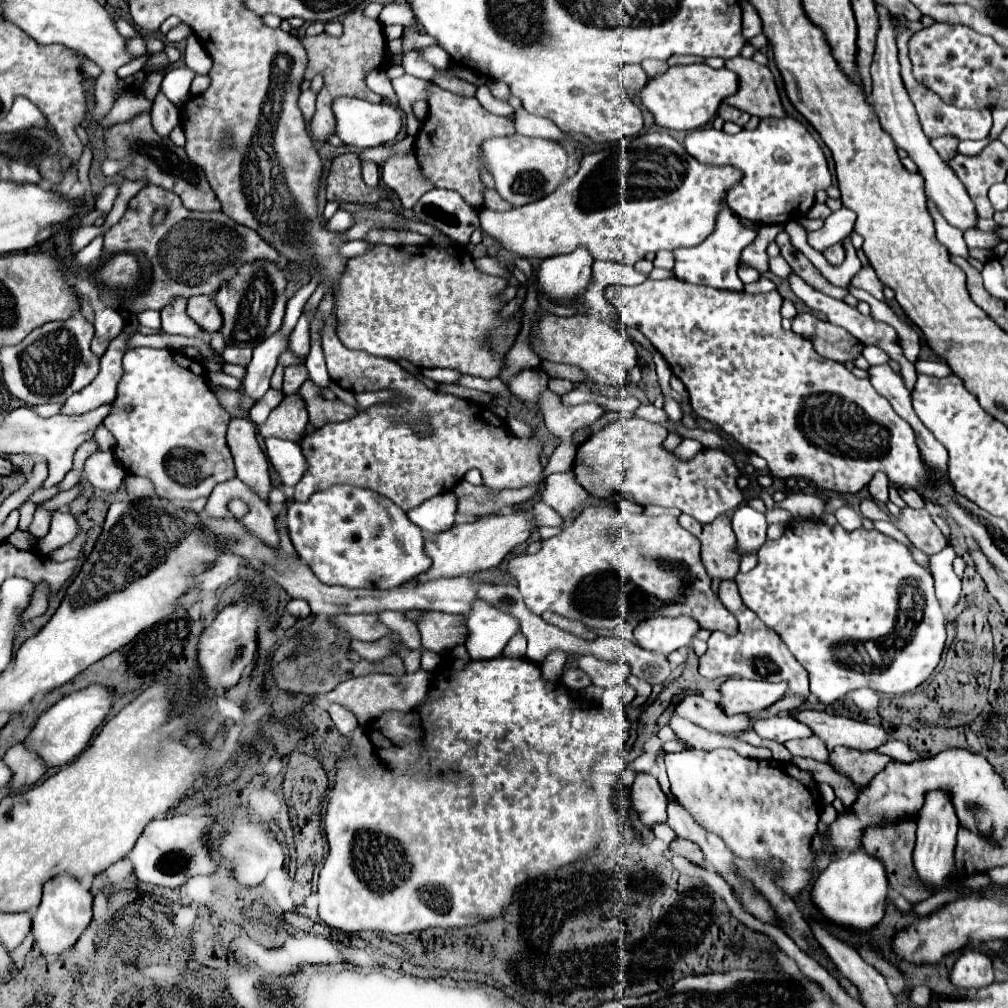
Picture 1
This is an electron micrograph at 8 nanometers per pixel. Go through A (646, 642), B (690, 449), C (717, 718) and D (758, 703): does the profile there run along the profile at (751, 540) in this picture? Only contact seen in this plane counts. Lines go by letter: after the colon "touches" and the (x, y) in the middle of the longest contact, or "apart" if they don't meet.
A: apart
B: apart
C: apart
D: apart

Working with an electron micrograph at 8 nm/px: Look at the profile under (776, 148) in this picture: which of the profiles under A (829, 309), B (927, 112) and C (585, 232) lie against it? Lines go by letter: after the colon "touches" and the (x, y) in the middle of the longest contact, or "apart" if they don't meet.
A: apart
B: apart
C: touches (714, 165)

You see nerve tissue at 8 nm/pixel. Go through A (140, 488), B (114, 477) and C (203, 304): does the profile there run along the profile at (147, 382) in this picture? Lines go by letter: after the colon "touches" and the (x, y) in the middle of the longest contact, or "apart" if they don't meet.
A: touches (144, 477)
B: touches (119, 462)
C: apart

